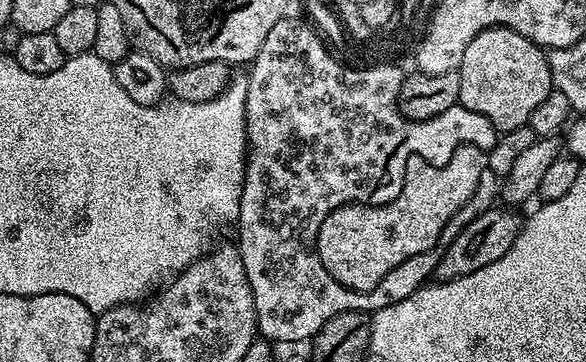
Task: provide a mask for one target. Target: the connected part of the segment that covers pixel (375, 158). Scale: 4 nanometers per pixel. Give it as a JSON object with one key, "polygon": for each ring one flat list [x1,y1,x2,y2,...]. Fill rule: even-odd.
{"polygon":[[285,16,281,18,278,24,274,24,274,28,270,28,270,36,266,36,266,44,262,44,262,48,258,52,258,56,250,64,250,72,247,71,248,91,246,92,246,100,244,101,244,115,246,116,246,136,248,137,248,163,244,169,244,187,242,188,242,196,240,197,240,217,238,219,238,227,240,226,240,242,238,241,238,249,242,256,242,264,246,268,246,280,250,280,250,288,254,296,254,308,256,309,256,329,259,337,264,340,276,342,304,342,315,338,317,332,322,328,322,324,326,320,330,320,334,316,338,316,342,312,350,312,351,310,363,310,365,312,375,312,386,308,390,304,394,304,398,300,406,300,406,296,410,296,421,286,425,285,433,277,434,268,438,264,438,260,446,252,446,248,450,248,450,244,454,240,454,236,449,234,450,241,436,241,436,252,438,255,422,256,416,258,412,262,408,262,404,268,400,268,398,272,394,272,390,278,386,278,386,282,376,288,372,294,368,296,360,296,355,288,345,288,342,290,340,284,334,284,334,274,326,268,322,256,320,256,320,232,322,226,326,224,326,220,344,210,344,202,362,202,370,208,386,208,390,204,396,202,396,190,400,190,402,179,404,179,404,162,408,162,408,154,424,154,424,158,428,158,428,162,440,162,440,158,448,158,448,154,452,154,452,146,456,146,456,142,480,142,480,146,488,146,494,148,498,132,490,124,490,120,486,120,486,116,478,116,478,112,470,112,465,106,457,105,448,111,452,114,452,118,443,118,441,114,434,116,425,122,411,122,409,118,403,118,400,110,396,107,398,100,398,92,402,88,403,80,395,69,371,70,368,73,345,73,344,70,337,69,327,57,321,53,320,48,324,44,319,33,307,21,299,22,296,18],[312,274,323,276,328,283,325,286,312,286]]}

